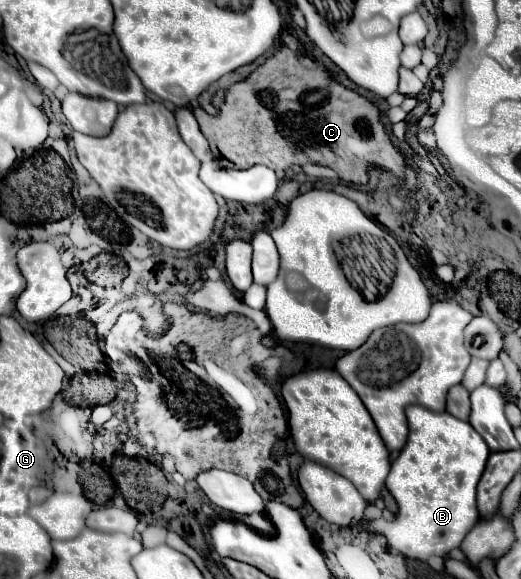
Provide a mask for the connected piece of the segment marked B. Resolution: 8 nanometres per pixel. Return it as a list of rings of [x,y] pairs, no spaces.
[[[411,405],[405,413],[409,419],[407,445],[391,463],[391,473],[385,483],[399,511],[393,521],[364,517],[361,523],[363,529],[385,537],[387,545],[401,555],[427,561],[433,555],[445,557],[451,549],[459,547],[467,531],[479,521],[475,489],[491,451],[467,421],[459,421],[447,411],[435,413]]]

